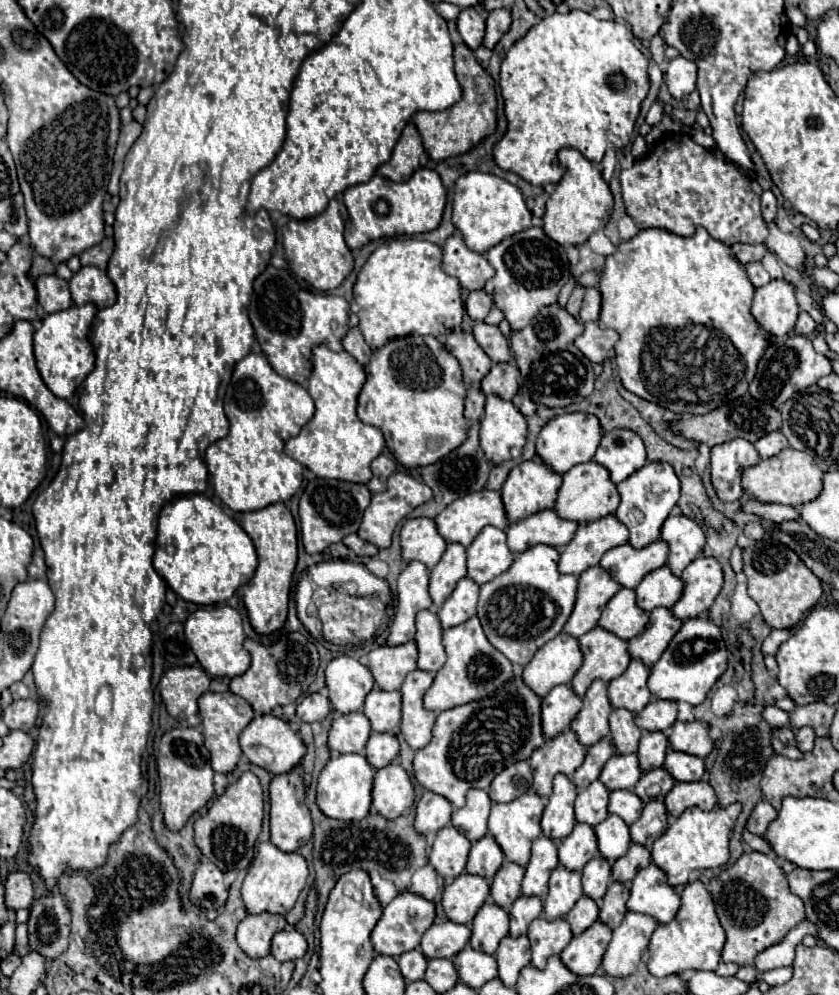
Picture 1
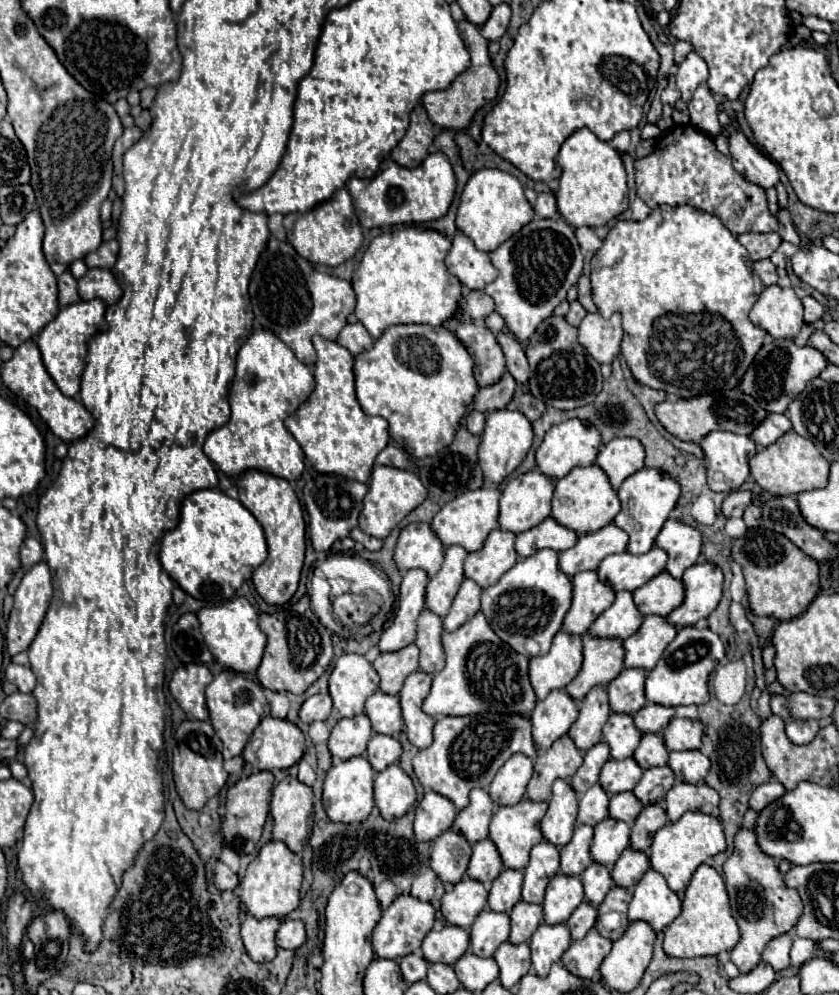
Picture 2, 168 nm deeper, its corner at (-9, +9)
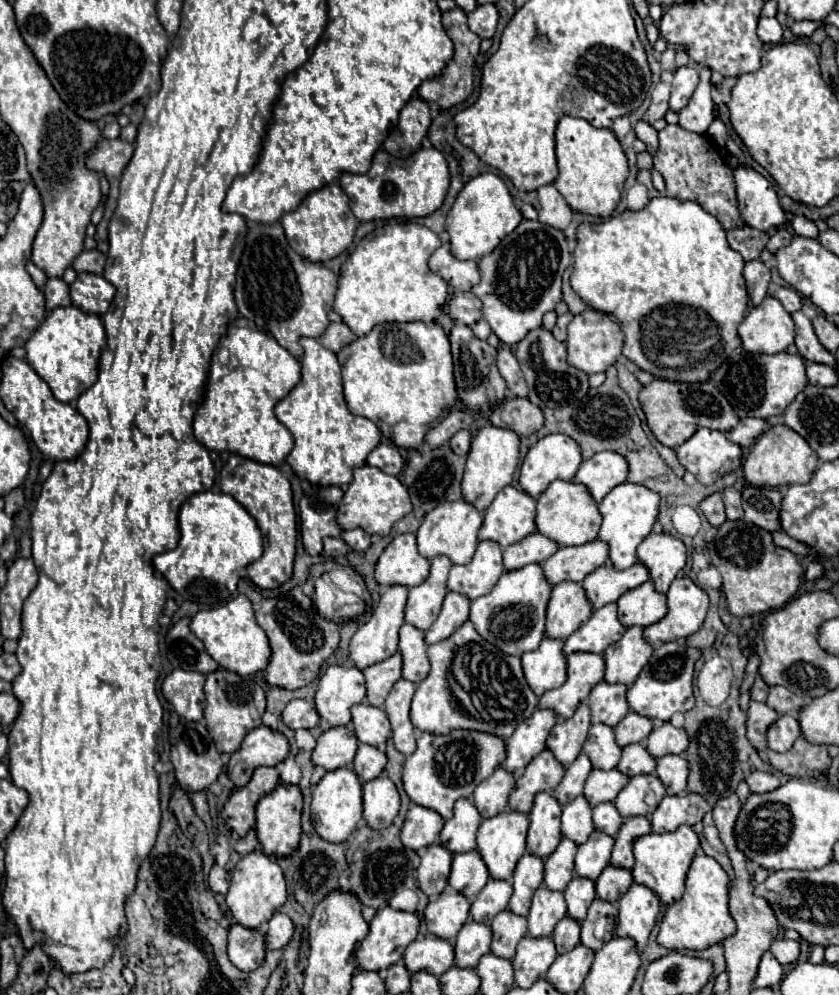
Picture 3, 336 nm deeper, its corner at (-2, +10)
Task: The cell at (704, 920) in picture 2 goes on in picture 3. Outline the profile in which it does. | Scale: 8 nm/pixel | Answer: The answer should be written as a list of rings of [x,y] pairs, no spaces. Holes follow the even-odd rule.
[[[698,852],[690,864],[686,876],[686,892],[684,896],[668,906],[660,930],[658,930],[658,944],[670,950],[704,950],[736,932],[736,924],[728,912],[728,890],[730,890],[730,876],[726,870],[712,858]]]

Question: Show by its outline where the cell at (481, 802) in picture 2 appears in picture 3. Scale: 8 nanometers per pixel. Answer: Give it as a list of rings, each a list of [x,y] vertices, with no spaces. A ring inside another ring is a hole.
[[[460,798],[454,804],[454,816],[446,820],[440,832],[442,846],[452,854],[476,850],[476,828],[480,826],[480,820],[482,816],[478,814],[476,806],[470,800]]]

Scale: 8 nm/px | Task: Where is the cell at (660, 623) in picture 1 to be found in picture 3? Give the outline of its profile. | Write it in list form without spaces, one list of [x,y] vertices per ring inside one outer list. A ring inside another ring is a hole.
[[[632,626],[624,636],[604,652],[604,682],[632,686],[640,670],[652,656],[652,644],[644,640],[640,626]]]

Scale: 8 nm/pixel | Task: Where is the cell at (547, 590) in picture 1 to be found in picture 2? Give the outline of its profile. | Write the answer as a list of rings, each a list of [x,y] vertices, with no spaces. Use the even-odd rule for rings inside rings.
[[[541,549],[531,557],[521,557],[495,585],[483,589],[481,611],[491,629],[517,653],[545,655],[571,607],[571,589],[571,577],[559,569],[559,553]]]

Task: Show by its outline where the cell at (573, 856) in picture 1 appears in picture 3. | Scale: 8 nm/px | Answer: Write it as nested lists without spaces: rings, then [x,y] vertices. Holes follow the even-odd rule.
[[[562,838],[554,854],[544,860],[544,884],[548,890],[564,890],[574,878],[574,854],[576,844],[568,838]]]

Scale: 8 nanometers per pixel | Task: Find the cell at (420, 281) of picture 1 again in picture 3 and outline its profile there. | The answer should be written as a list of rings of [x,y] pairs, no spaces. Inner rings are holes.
[[[390,222],[372,234],[364,236],[356,250],[346,258],[346,262],[340,268],[340,280],[338,280],[338,292],[334,298],[332,310],[340,314],[342,322],[356,334],[366,336],[376,324],[382,322],[432,322],[442,314],[442,306],[448,298],[448,284],[428,268],[428,258],[436,248],[440,248],[440,238],[436,232],[432,232],[426,226],[420,226],[416,222]]]

